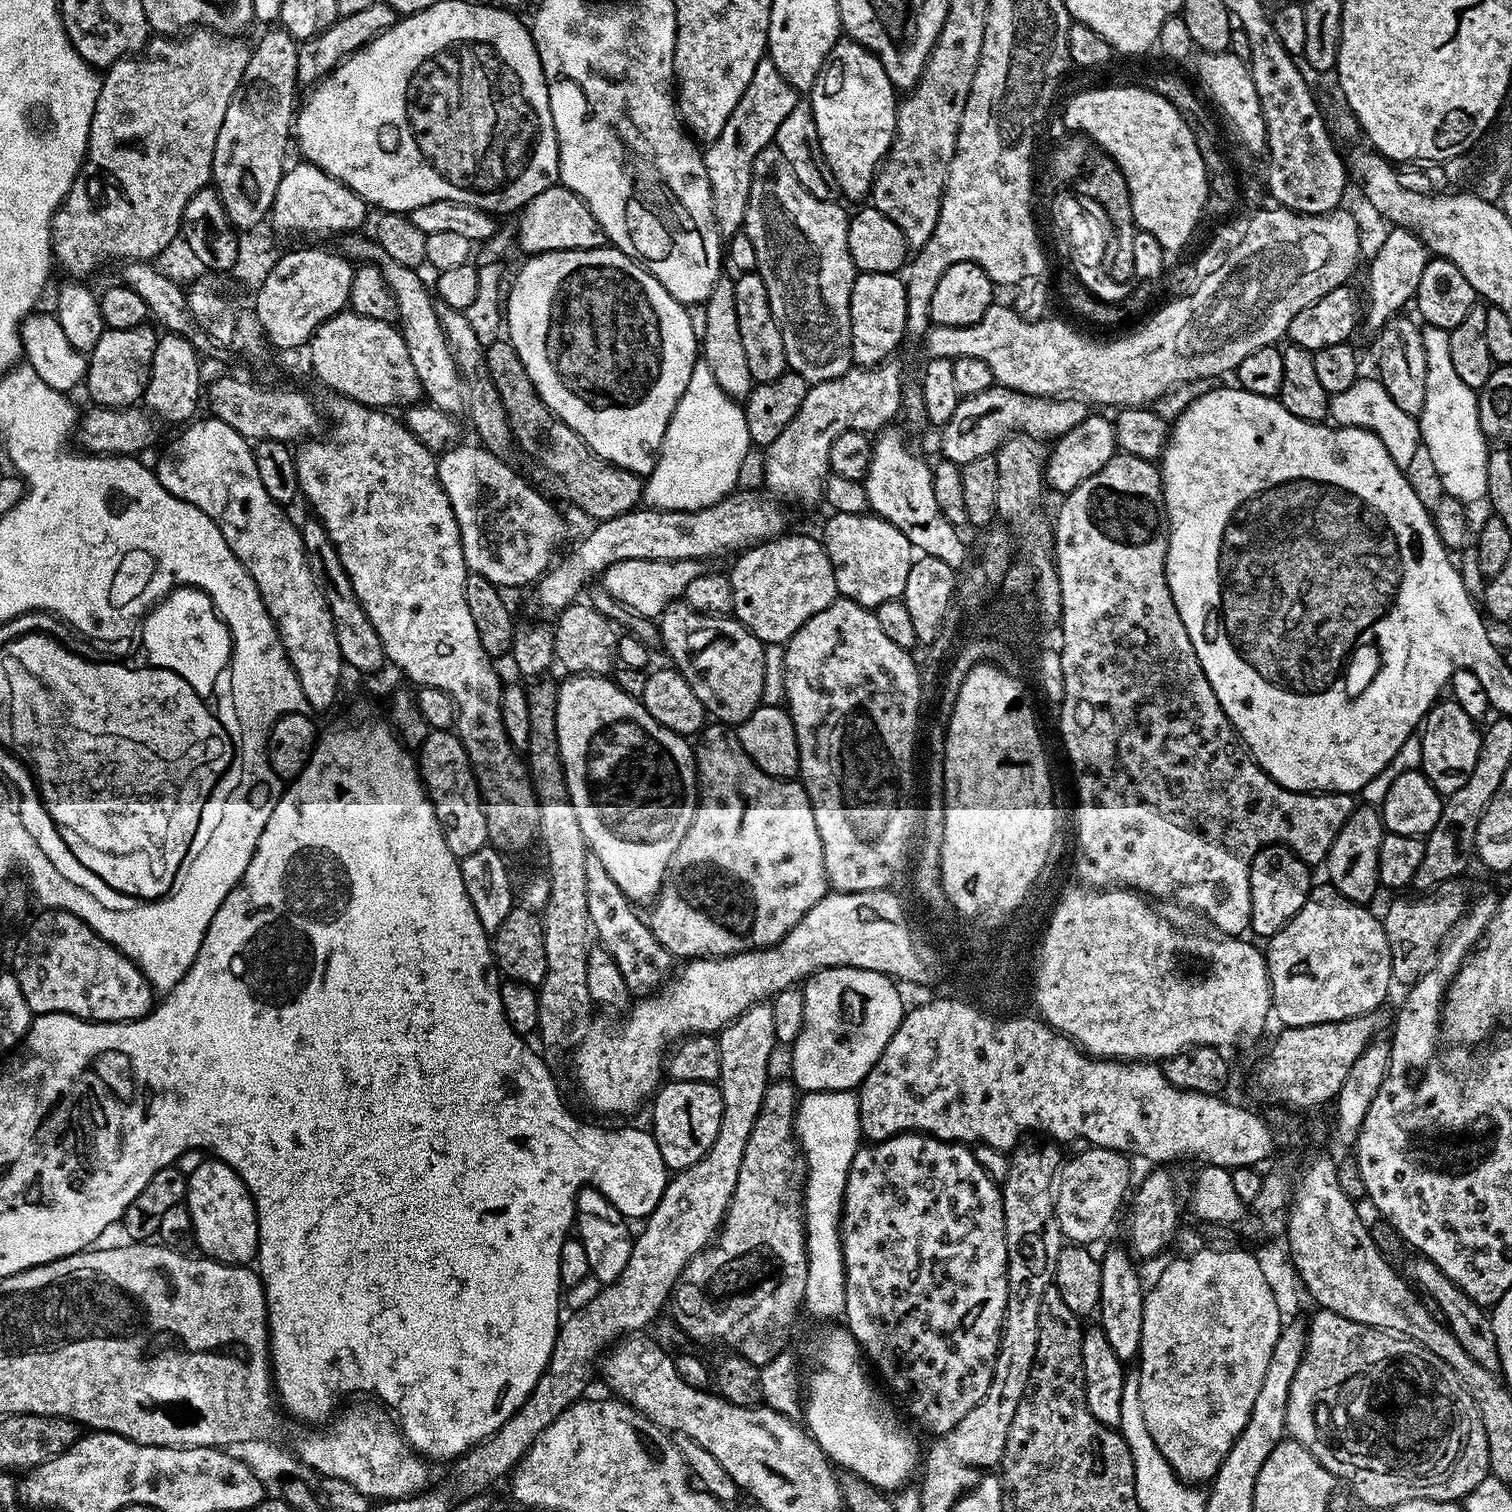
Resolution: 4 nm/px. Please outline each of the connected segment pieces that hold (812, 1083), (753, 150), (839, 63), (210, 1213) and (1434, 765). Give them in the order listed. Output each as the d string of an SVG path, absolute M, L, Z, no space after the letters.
M822 968L807 977L802 1030L790 1048L790 1076L801 1093L846 1092L864 1081L904 1021L906 1003L895 986L881 972L861 968Z
M767 58L760 60L754 70L754 78L750 78L750 86L746 86L738 106L734 106L734 114L730 114L726 126L722 126L722 134L718 134L718 138L703 149L702 162L708 175L710 216L715 220L716 231L721 237L731 238L743 229L754 158L758 158L761 150L775 141L782 118L794 110L797 102L796 89L786 82L786 78L782 78L782 74L778 74L778 66L774 66L774 62Z
M847 38L837 40L828 55L828 63L824 65L823 72L812 87L810 103L822 154L826 154L826 162L830 162L830 170L834 170L841 197L845 201L860 200L863 196L865 199L871 193L874 178L884 162L884 157L892 149L893 138L896 137L898 92L893 88L890 78L886 78L882 62L878 62L875 54L867 52L858 42Z
M219 1158L201 1160L199 1168L187 1178L186 1203L190 1218L194 1218L196 1248L209 1260L237 1266L251 1265L257 1259L260 1247L260 1219L256 1216L256 1204L242 1178Z
M1444 698L1432 705L1422 721L1418 735L1422 746L1420 768L1437 792L1447 797L1454 794L1454 790L1466 786L1466 778L1470 778L1474 762L1478 762L1482 732L1477 721L1472 720L1470 714L1466 714L1466 710L1462 710L1462 706L1458 706L1455 700Z

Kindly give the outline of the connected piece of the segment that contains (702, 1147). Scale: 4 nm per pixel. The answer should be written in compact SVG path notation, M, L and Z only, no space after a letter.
M674 1080L655 1093L651 1104L650 1131L669 1170L689 1168L708 1153L722 1122L722 1094L716 1084Z

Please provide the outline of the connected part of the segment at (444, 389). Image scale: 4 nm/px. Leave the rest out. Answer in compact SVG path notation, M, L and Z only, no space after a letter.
M348 234L341 240L344 241L338 245L339 251L349 260L375 264L382 270L382 278L386 278L386 286L390 286L396 299L398 331L404 336L410 362L414 362L414 374L418 374L420 387L427 403L449 414L463 413L464 387L460 385L460 375L436 313L433 293L429 285L428 288L424 285L423 278L419 276L421 273L415 268L407 268L401 266L399 262L394 262L394 258L386 254L386 250L376 245L375 239L368 237L367 240L364 234Z

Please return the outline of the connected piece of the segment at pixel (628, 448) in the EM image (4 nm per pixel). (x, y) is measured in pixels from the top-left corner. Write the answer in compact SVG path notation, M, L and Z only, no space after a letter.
M571 248L568 252L542 252L532 254L520 268L512 289L506 292L506 336L511 340L514 350L518 350L518 358L522 358L522 366L526 366L526 374L530 374L530 382L538 390L542 402L566 426L570 426L585 440L596 454L611 464L630 470L635 476L647 478L656 468L656 458L660 455L660 447L666 434L666 426L682 398L686 394L686 385L690 383L690 374L698 362L698 341L690 330L690 318L687 317L687 307L677 302L641 264L630 259L628 253L617 248Z

